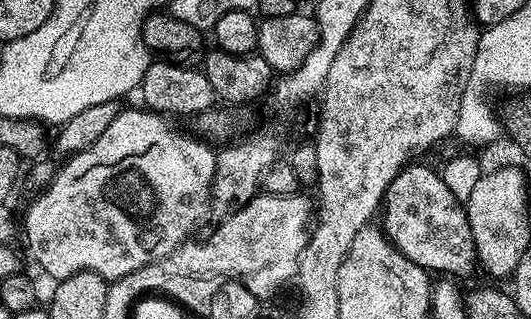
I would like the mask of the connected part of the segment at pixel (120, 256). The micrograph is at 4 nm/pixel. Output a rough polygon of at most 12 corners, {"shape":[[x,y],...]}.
{"shape":[[118,111],[25,212],[54,281],[119,280],[209,216],[217,152]]}

